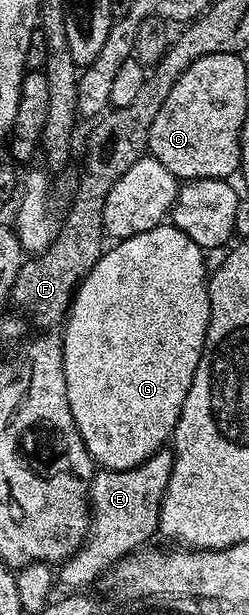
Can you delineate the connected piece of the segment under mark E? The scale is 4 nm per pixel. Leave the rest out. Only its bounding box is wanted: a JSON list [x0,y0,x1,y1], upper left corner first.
[59,450,173,590]

